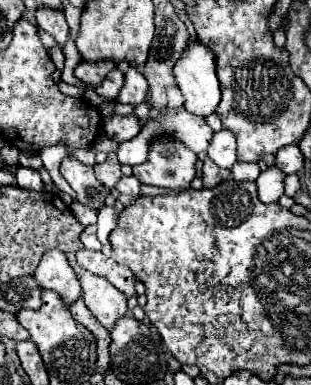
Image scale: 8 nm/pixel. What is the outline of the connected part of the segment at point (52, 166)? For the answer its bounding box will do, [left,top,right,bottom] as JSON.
[40,146,77,201]

